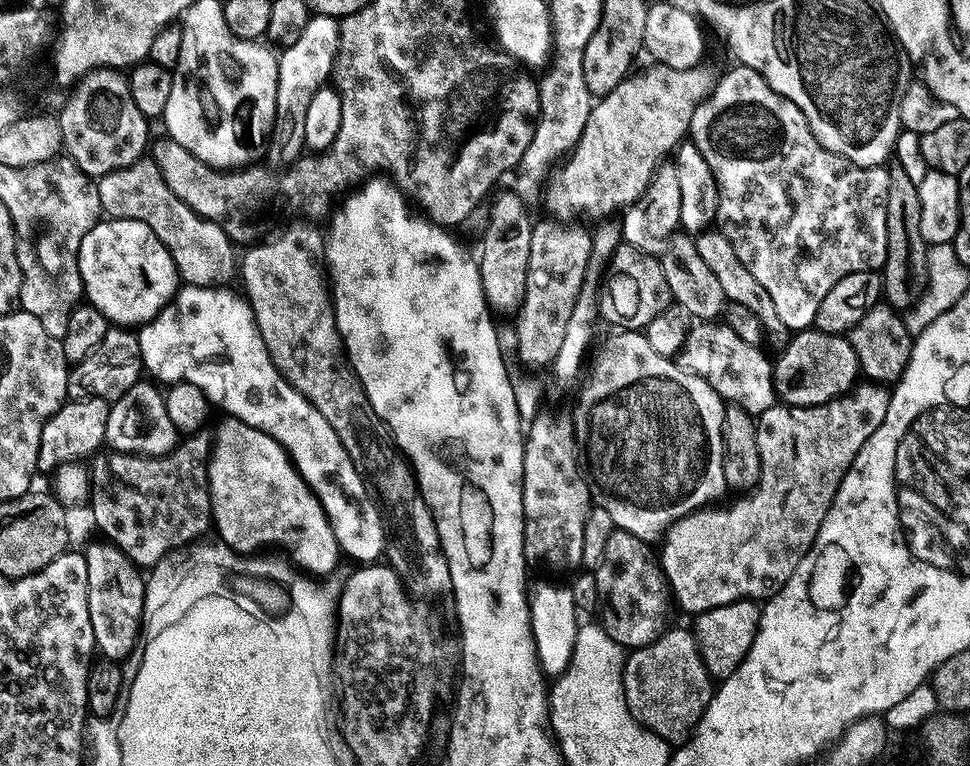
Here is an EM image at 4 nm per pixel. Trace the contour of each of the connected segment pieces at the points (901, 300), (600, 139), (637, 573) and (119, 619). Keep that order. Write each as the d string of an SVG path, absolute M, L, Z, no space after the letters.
M893 163L888 168L888 177L890 178L890 190L886 194L886 262L882 269L882 300L890 308L907 310L914 304L914 294L912 296L912 236L914 240L920 235L922 204L918 202L917 185L910 182L900 164Z
M665 64L651 67L637 79L626 78L617 88L610 90L610 94L599 97L593 103L592 113L590 118L586 118L586 126L576 142L576 147L559 165L561 168L556 173L551 173L552 181L548 184L544 204L560 219L557 221L572 222L575 216L589 216L590 219L596 220L595 222L600 222L616 214L614 212L619 213L635 204L657 174L664 155L668 151L669 155L689 135L694 110L712 91L713 77L708 77L700 68L674 70Z
M615 530L610 534L606 544L605 553L602 554L601 562L594 569L598 594L600 595L599 603L602 607L599 609L599 623L618 642L625 650L641 648L646 646L650 641L655 640L661 632L665 631L666 623L664 619L668 616L668 604L670 605L670 590L666 585L663 573L660 571L657 559L654 557L647 543L639 540L634 534Z
M103 542L104 544L92 544L89 548L83 549L84 557L86 558L86 578L88 579L88 605L90 606L90 626L94 626L94 642L98 649L99 655L108 660L114 660L117 662L124 662L128 654L132 650L132 643L140 634L140 619L146 616L144 611L144 581L145 577L142 575L141 569L137 568L129 556L126 555L123 550L117 548L115 544L111 542Z

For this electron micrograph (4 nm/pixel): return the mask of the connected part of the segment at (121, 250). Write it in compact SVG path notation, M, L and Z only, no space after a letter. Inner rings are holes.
M104 218L94 225L90 234L82 238L82 246L78 250L78 270L82 274L87 303L96 307L116 326L139 326L161 315L167 309L164 307L173 303L182 284L180 276L176 273L174 260L170 258L170 252L166 250L166 246L162 246L162 242L158 242L158 234L154 234L154 230L146 226L146 222L133 220Z

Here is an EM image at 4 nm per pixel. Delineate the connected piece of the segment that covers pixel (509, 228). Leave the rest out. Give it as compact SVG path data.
M499 192L491 197L492 209L488 212L488 225L484 228L484 241L480 244L478 263L488 307L497 313L511 313L519 307L520 299L524 296L534 221L528 217L528 208L518 193Z

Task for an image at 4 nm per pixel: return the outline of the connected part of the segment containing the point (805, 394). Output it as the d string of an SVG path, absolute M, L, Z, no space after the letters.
M813 326L797 331L793 336L796 337L785 346L784 353L778 358L775 357L772 370L777 397L785 405L794 408L813 408L837 400L856 387L861 375L860 363L847 335L821 332Z

